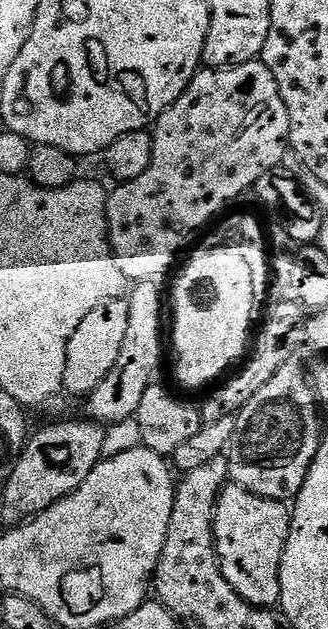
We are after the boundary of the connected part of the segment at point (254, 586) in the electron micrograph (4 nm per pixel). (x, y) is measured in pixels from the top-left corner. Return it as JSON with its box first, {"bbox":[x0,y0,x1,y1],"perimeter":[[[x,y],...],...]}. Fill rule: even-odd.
{"bbox":[214,483,291,609],"perimeter":[[[227,483],[222,488],[214,516],[218,565],[232,591],[257,609],[268,609],[280,602],[280,559],[290,534],[291,512],[287,502],[261,497],[239,485]]]}

